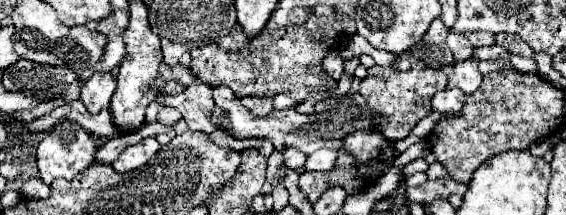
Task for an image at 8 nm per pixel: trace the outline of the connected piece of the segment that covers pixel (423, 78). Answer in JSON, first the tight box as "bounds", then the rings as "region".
{"bounds":[359,52,447,142],"region":[[[405,52],[389,68],[381,68],[381,66],[371,68],[369,76],[361,80],[359,94],[367,100],[367,104],[371,104],[371,110],[383,116],[381,126],[379,126],[381,134],[387,140],[395,142],[395,140],[403,140],[405,136],[409,136],[413,126],[421,118],[431,114],[431,96],[443,90],[445,84],[447,84],[447,74],[441,68],[431,68],[425,62],[417,64],[417,58]]]}

